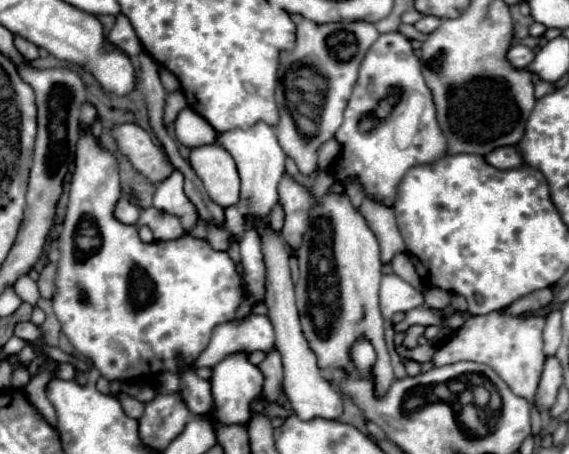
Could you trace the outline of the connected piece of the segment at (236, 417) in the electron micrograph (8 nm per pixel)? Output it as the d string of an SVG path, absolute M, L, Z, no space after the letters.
M231 354L225 360L221 360L217 366L213 366L213 376L211 376L215 420L225 424L245 424L249 420L249 404L253 398L261 394L261 386L263 386L263 376L257 366L247 362L245 354Z

